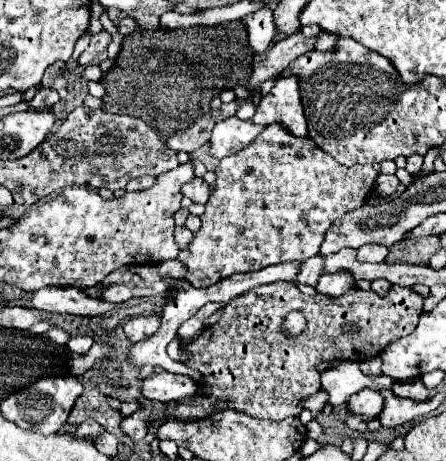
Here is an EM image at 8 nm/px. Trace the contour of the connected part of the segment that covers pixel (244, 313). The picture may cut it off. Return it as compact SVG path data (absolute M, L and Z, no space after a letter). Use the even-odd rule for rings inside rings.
M270 283L270 285L262 285L256 287L244 295L238 295L236 299L232 299L232 303L228 303L224 307L222 317L210 327L206 329L202 335L198 335L192 343L182 345L182 359L188 367L198 369L204 375L202 385L210 387L210 389L202 389L206 393L206 405L200 407L192 407L192 401L184 399L180 403L176 403L174 407L168 407L166 411L148 411L148 409L140 409L128 417L122 419L120 429L124 431L124 435L128 435L134 441L142 441L146 437L148 431L148 421L156 419L156 417L164 417L164 415L172 415L180 421L196 421L200 417L208 417L210 409L214 407L216 401L226 401L224 407L236 409L236 411L244 411L248 415L254 415L258 419L286 419L292 415L298 415L302 411L302 405L298 403L300 399L314 395L320 391L320 375L318 375L318 365L322 361L330 361L330 359L350 359L350 361L366 361L374 355L380 355L392 341L406 337L408 333L412 333L416 329L418 317L422 313L422 305L424 305L424 297L412 291L410 287L400 287L393 284L390 293L386 297L376 295L376 291L362 291L362 289L350 289L348 293L340 295L340 297L304 297L300 293L300 289L294 283ZM298 309L306 315L308 327L304 333L300 333L298 337L292 335L284 335L280 331L282 319L286 317L288 311Z

